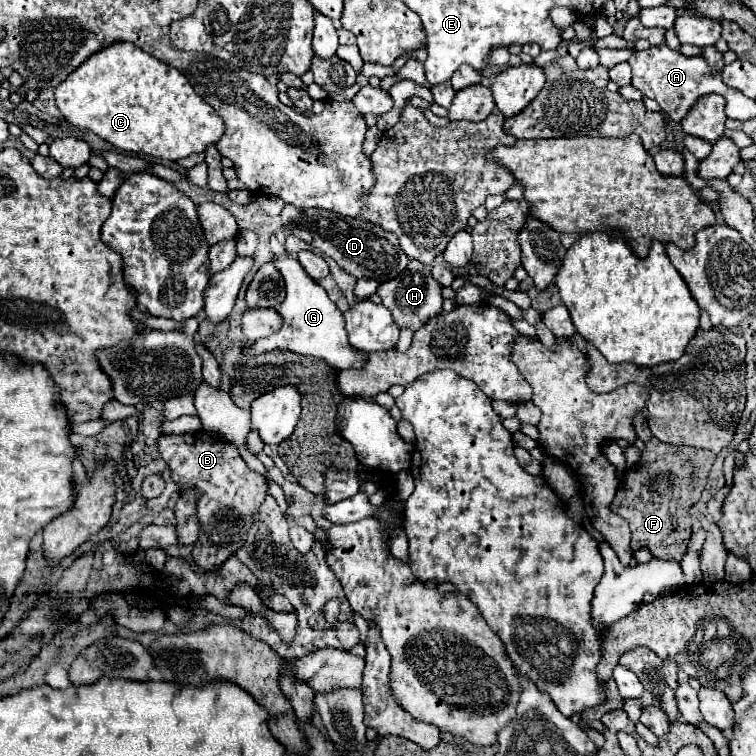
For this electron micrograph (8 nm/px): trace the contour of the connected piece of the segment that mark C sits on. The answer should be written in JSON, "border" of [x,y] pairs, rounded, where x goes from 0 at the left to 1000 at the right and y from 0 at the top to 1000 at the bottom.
{"border":[[[171,56],[136,63],[134,69],[112,79],[110,87],[104,87],[86,108],[81,108],[81,114],[73,116],[73,135],[89,161],[99,169],[120,172],[123,177],[163,201],[197,204],[202,209],[224,214],[237,214],[239,209],[269,201],[274,193],[284,190],[298,175],[298,161],[287,153],[279,138],[261,127],[261,122],[250,114],[245,101],[237,98],[237,93],[229,93],[229,87],[210,82],[208,77],[192,71],[187,63]]]}

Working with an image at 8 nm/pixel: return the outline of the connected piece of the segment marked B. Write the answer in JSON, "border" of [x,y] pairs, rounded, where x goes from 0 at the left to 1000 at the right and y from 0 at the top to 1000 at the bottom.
{"border":[[[261,569],[253,574],[213,574],[208,590],[226,622],[226,632],[239,643],[239,651],[250,646],[261,648],[266,706],[255,720],[255,743],[274,757],[287,757],[290,749],[324,720],[324,706],[329,696],[335,696],[337,680],[356,653],[353,635],[335,624],[319,606],[313,590],[287,571]]]}

